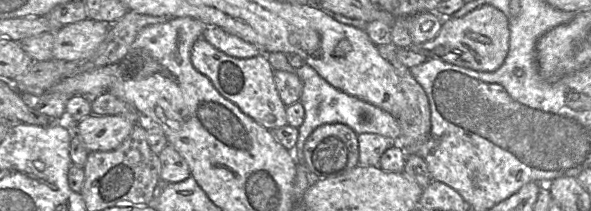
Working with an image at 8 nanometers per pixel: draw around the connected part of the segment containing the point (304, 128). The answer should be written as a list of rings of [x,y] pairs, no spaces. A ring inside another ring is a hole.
[[[271,52],[265,54],[274,71],[287,71],[296,74],[303,84],[302,94],[299,102],[305,110],[304,121],[298,128],[301,140],[306,142],[309,135],[320,125],[342,123],[349,126],[357,135],[362,133],[375,133],[389,137],[398,142],[401,135],[401,128],[398,119],[390,113],[376,107],[355,96],[349,95],[330,85],[323,79],[315,69],[308,64],[299,68],[292,67],[287,56],[281,52]]]

